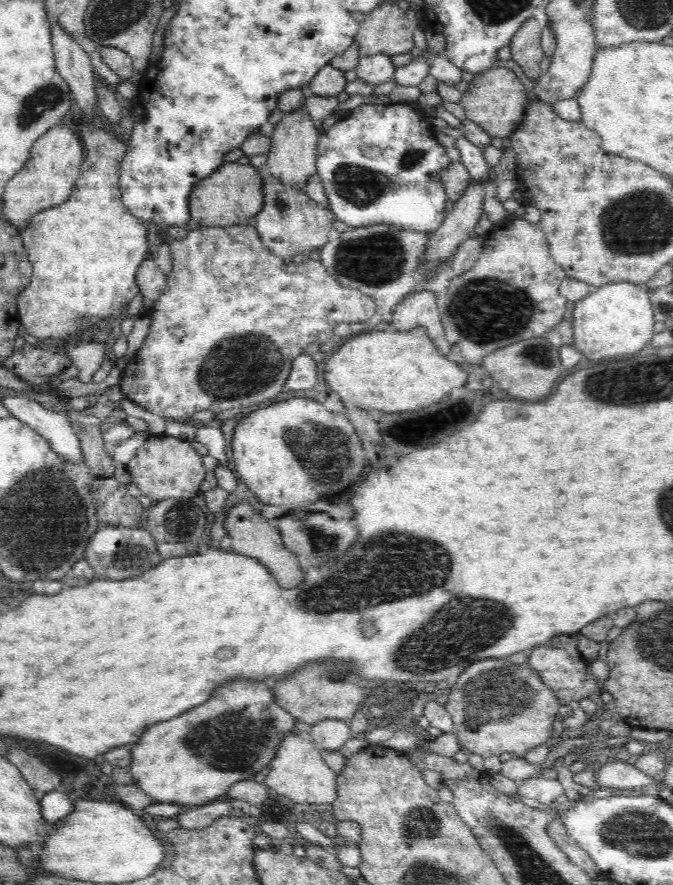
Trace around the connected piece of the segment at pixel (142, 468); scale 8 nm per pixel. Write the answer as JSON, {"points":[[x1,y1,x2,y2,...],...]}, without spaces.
{"points":[[149,436,138,448,134,459,128,465,131,480,154,502,167,498,199,499,200,484,209,474,203,465,203,457,190,445,174,436]]}

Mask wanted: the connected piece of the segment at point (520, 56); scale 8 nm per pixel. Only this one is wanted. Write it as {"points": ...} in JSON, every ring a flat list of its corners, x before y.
{"points":[[532,17,518,28,509,44,511,60,521,66,524,74,532,80,537,80,541,75,540,63,544,56,541,46,542,30,540,22]]}

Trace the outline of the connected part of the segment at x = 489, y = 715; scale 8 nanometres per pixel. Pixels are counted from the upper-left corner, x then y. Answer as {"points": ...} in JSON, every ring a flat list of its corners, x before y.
{"points":[[510,655,502,658,486,658,470,664,462,675,451,683,448,689,449,699,444,705,453,720,452,732,458,737,461,748,488,759,503,752,513,752,516,757,524,758,528,750,544,744,554,735,552,724,558,718,559,699,542,683,527,665,508,663]]}

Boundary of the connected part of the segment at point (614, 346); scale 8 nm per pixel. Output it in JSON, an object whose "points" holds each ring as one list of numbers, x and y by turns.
{"points":[[619,282,593,288,588,296,575,302,572,310,575,347,590,360,606,356,632,356,650,344,654,336,654,313,648,290,644,285]]}

